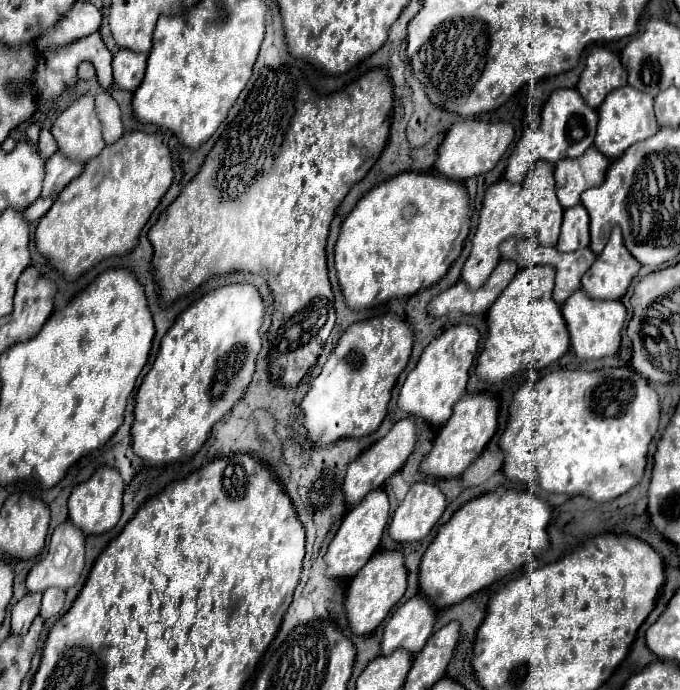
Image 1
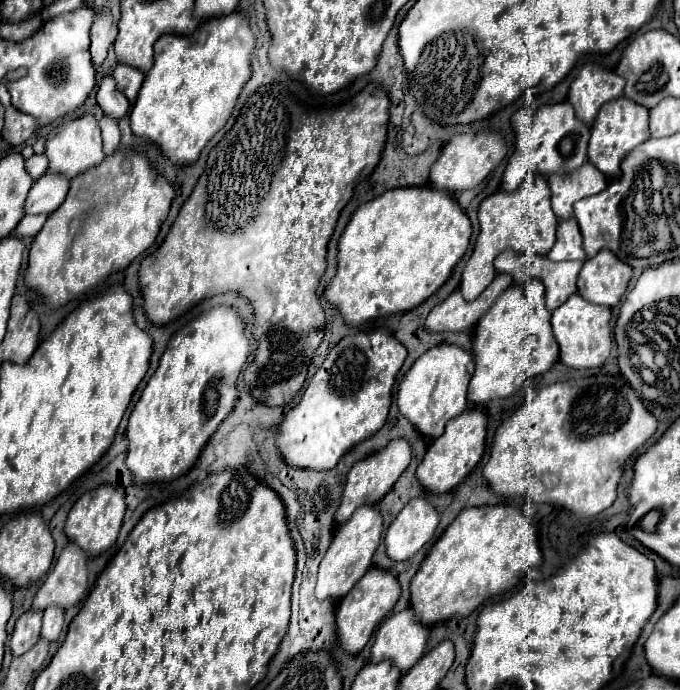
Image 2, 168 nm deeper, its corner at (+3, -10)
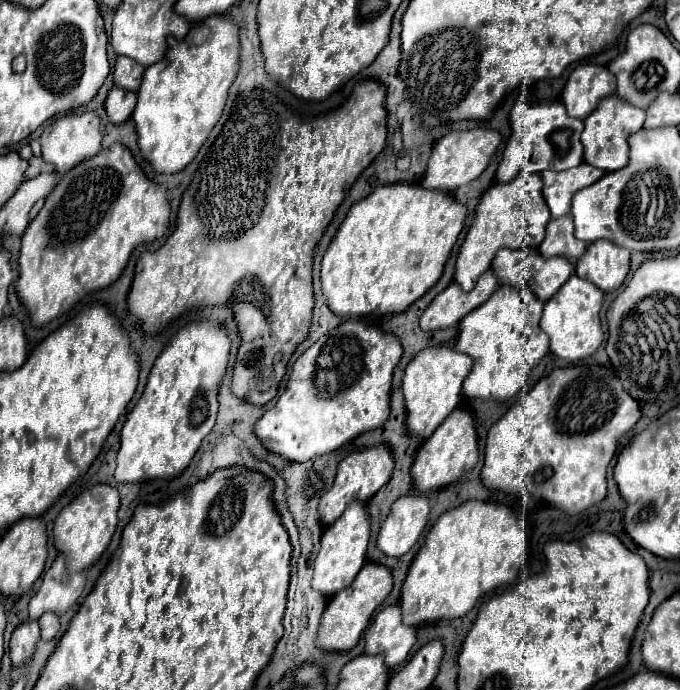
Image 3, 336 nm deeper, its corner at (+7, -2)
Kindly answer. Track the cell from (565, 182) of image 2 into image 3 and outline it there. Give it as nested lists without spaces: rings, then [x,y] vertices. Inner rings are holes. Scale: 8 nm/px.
[[[581,163],[579,167],[573,167],[569,171],[543,171],[543,197],[549,205],[551,217],[557,219],[561,215],[567,215],[571,211],[571,197],[601,179],[605,171],[597,167],[589,167],[589,163]]]

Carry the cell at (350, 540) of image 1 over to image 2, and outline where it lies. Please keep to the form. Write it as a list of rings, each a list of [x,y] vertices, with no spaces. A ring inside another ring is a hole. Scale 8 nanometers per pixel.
[[[361,505],[347,523],[337,527],[331,547],[327,549],[327,553],[319,565],[319,577],[317,577],[317,587],[315,587],[317,599],[339,601],[341,597],[345,597],[345,593],[371,567],[371,557],[381,541],[381,531],[383,531],[383,517],[373,505]]]

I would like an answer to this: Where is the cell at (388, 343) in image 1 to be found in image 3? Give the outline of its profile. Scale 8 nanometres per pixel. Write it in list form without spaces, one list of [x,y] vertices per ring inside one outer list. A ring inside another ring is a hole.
[[[349,319],[329,333],[321,335],[295,363],[287,379],[287,387],[277,399],[275,407],[255,423],[255,435],[271,451],[289,461],[309,461],[317,455],[331,453],[349,443],[357,435],[381,427],[389,417],[389,397],[393,369],[401,359],[401,345],[395,335],[369,327],[359,319]]]

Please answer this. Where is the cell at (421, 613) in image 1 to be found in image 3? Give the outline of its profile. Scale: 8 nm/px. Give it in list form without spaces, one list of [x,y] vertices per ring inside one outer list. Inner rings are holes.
[[[389,605],[381,609],[373,623],[365,631],[365,653],[383,655],[389,669],[401,665],[411,647],[415,645],[415,627],[409,627],[401,621],[401,607]]]

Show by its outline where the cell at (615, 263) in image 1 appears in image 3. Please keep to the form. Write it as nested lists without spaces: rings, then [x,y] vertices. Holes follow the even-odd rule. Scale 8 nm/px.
[[[607,239],[589,243],[587,251],[575,265],[575,273],[581,279],[595,283],[601,291],[615,291],[623,285],[631,263],[631,251],[617,247]]]

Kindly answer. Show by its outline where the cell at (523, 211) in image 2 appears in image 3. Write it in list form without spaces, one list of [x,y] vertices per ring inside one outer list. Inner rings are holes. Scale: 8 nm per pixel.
[[[521,173],[511,183],[495,183],[481,195],[475,209],[475,219],[459,249],[455,265],[455,283],[463,291],[471,291],[475,287],[479,275],[491,267],[491,261],[499,249],[527,249],[541,245],[545,227],[551,219],[549,207],[541,195],[541,187],[543,181],[539,173]]]

